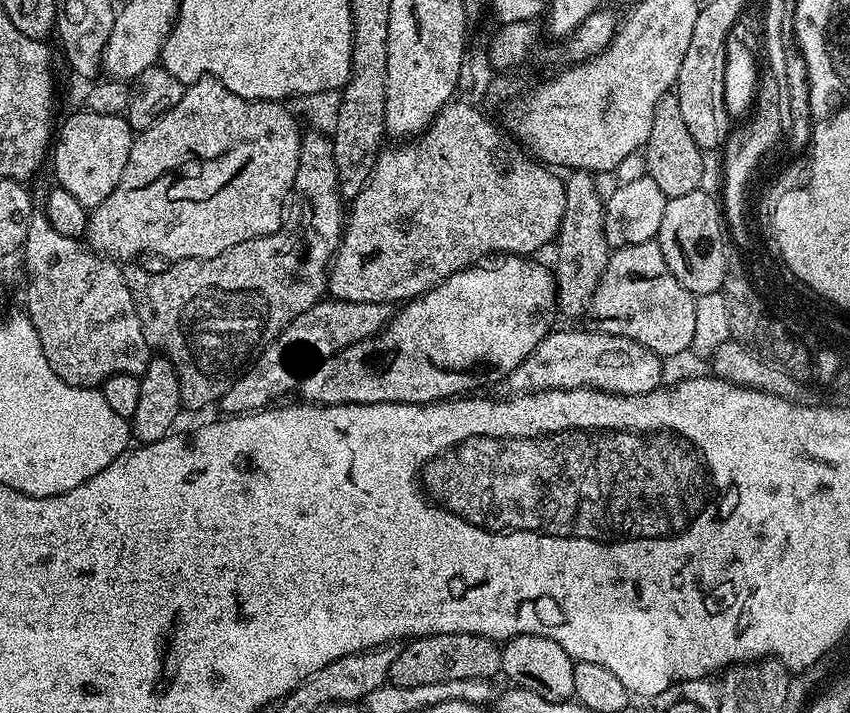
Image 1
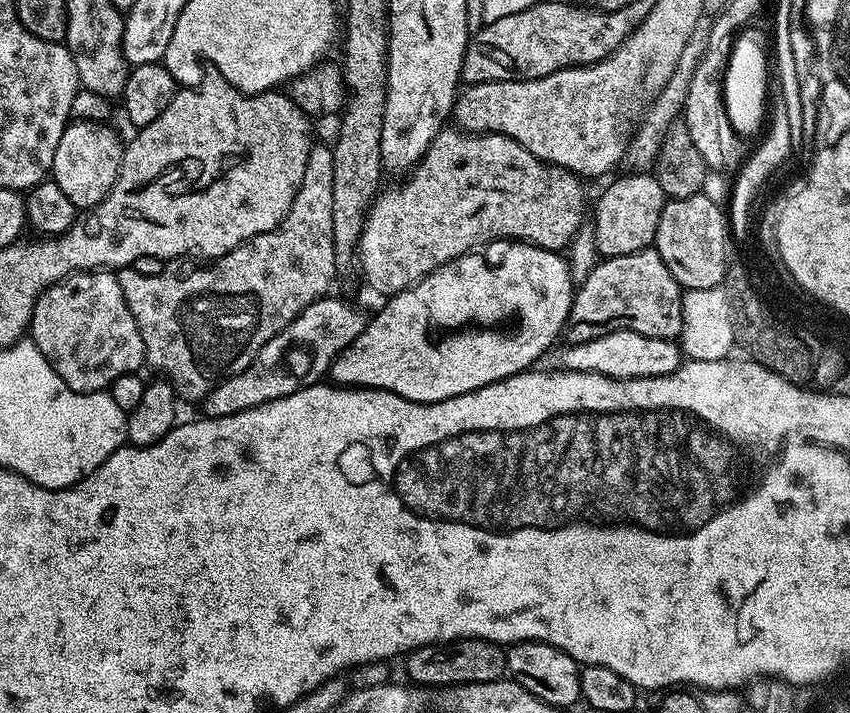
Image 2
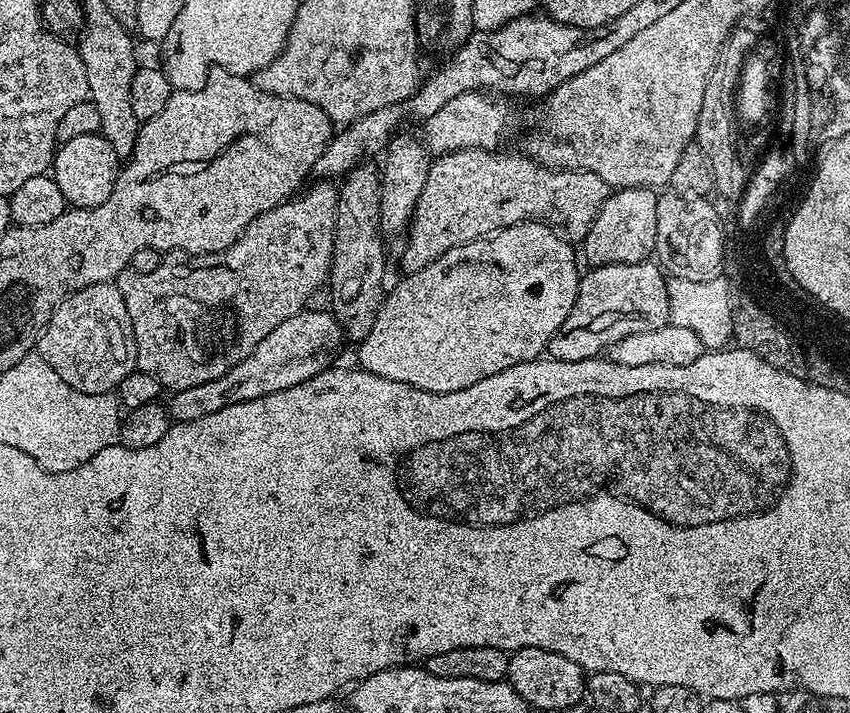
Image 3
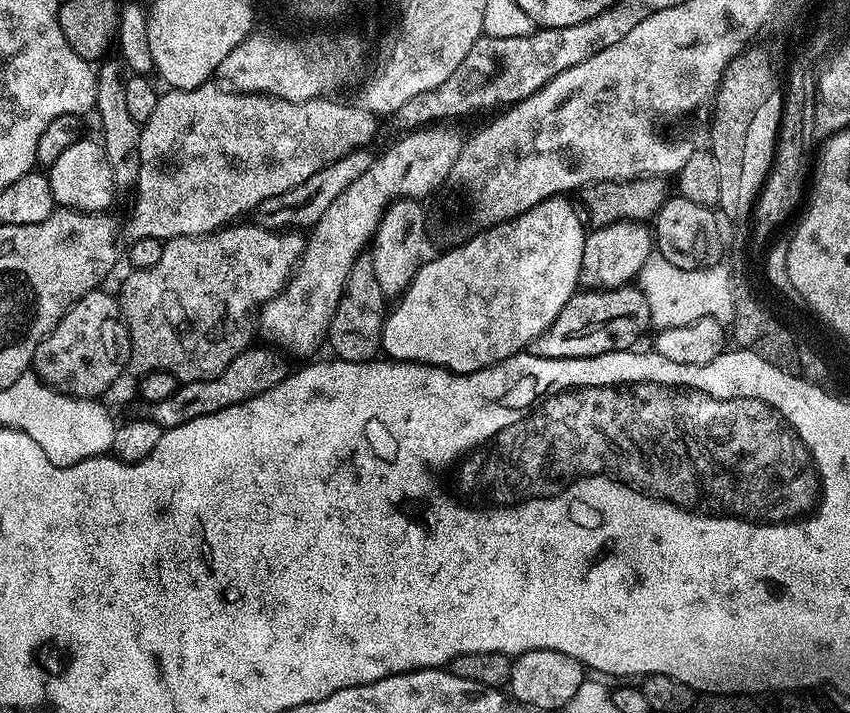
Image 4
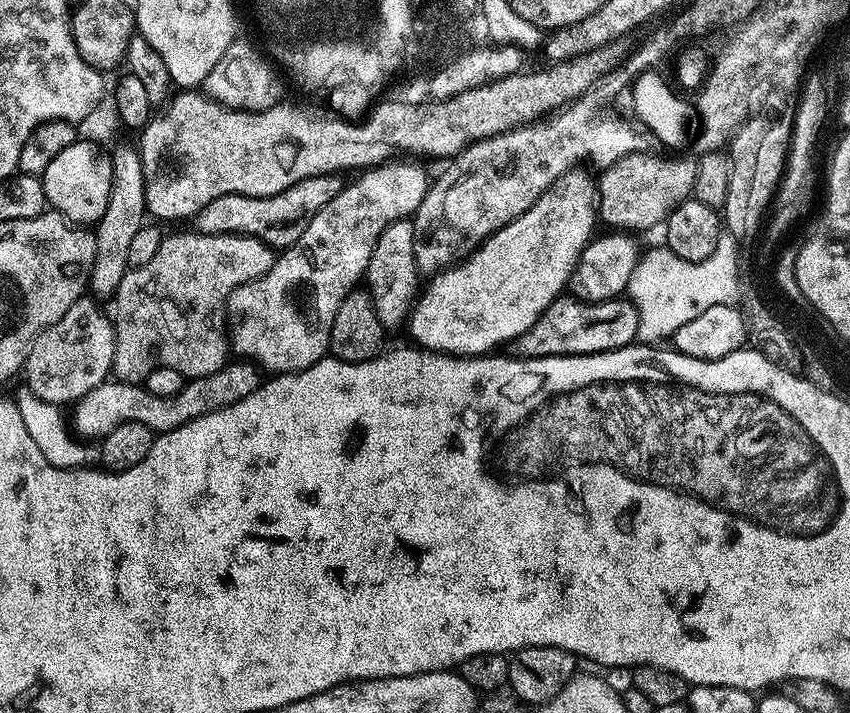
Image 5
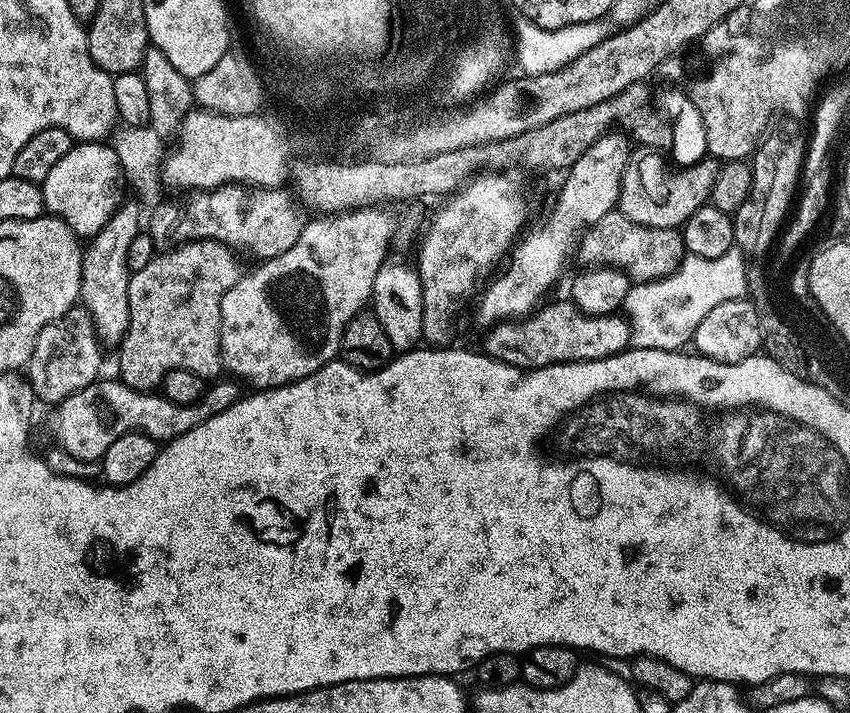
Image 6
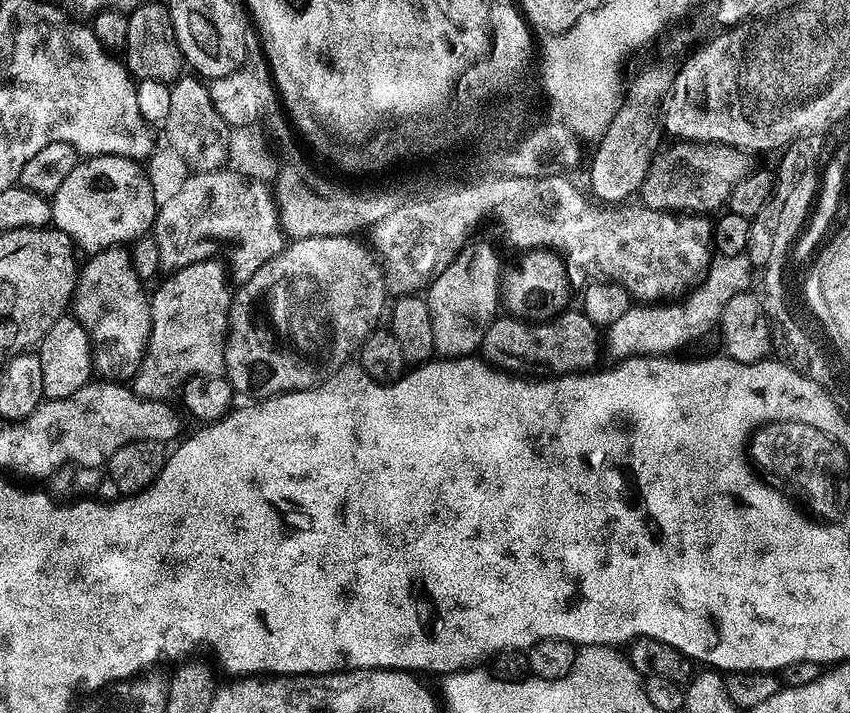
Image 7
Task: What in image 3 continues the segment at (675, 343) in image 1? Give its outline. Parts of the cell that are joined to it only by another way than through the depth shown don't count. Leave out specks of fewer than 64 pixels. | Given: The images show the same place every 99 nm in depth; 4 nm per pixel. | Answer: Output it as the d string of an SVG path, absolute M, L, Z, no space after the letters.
M659 263L611 264L601 268L592 268L581 275L574 306L570 314L566 314L566 322L562 322L562 326L558 326L558 330L550 338L546 352L551 359L562 362L591 360L607 353L608 349L614 346L614 342L622 338L630 338L630 334L642 334L642 330L658 330L658 326L666 326L670 323L669 314L668 280Z

